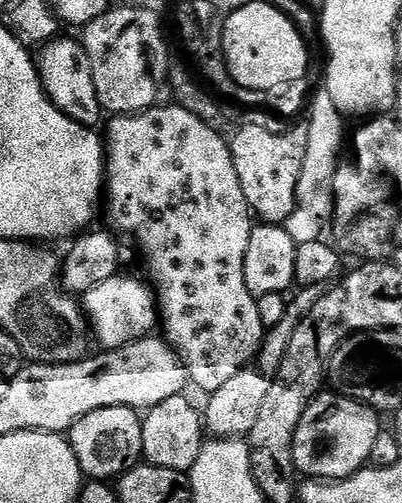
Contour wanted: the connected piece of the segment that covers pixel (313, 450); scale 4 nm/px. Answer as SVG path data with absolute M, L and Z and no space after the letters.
M319 394L300 418L294 439L294 467L303 477L333 482L354 476L361 468L369 465L372 446L376 443L376 434L380 430L380 424L378 424L380 416L375 409L358 400L349 400L347 396L337 394L326 395Z

